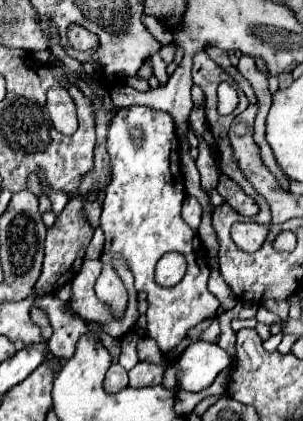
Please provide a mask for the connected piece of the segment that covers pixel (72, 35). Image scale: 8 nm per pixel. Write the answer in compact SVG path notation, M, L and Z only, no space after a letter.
M71 26L69 28L69 42L71 42L71 46L75 50L95 50L97 44L99 44L97 36L91 34L91 32L87 32L81 26Z

